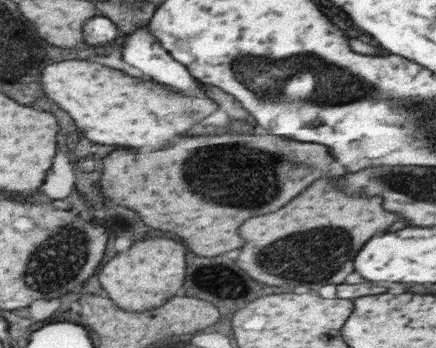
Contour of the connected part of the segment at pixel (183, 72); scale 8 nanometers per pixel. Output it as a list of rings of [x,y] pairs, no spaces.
[[[142,26],[130,34],[128,42],[124,44],[122,58],[124,62],[142,70],[142,74],[152,76],[160,84],[168,84],[184,92],[200,92],[200,96],[206,94],[200,88],[202,82],[194,78],[180,61],[176,62],[176,59],[160,46],[148,26]]]

